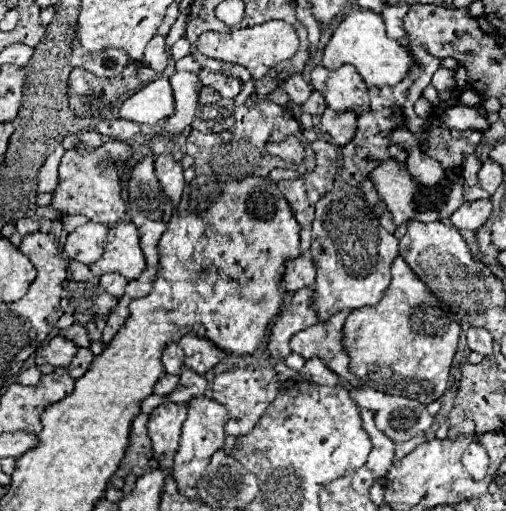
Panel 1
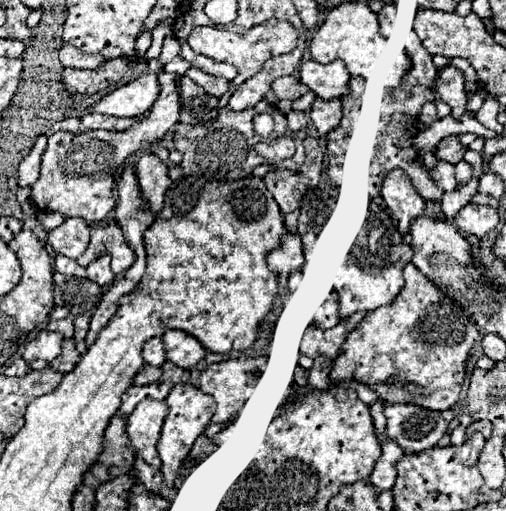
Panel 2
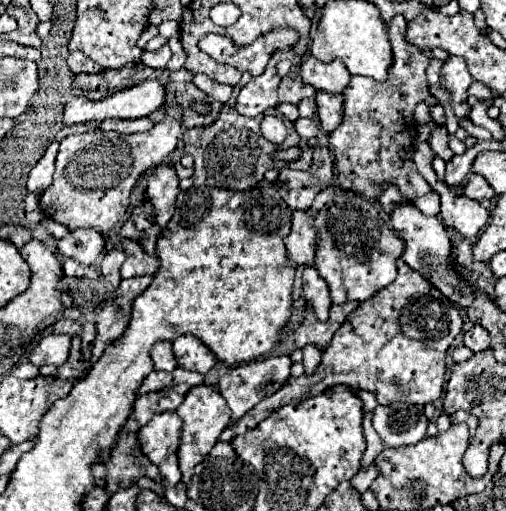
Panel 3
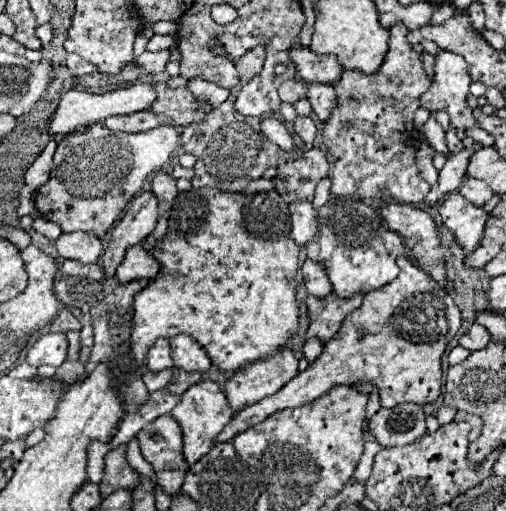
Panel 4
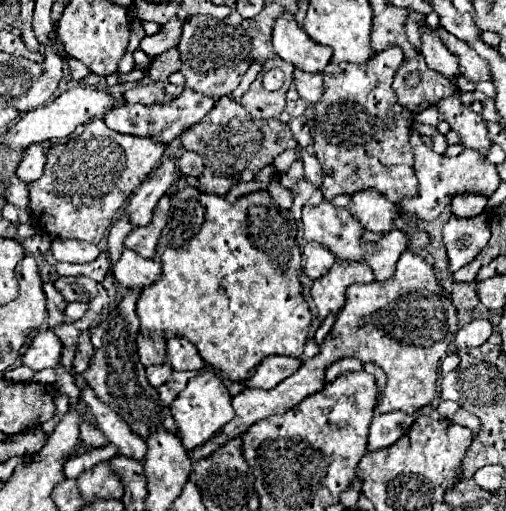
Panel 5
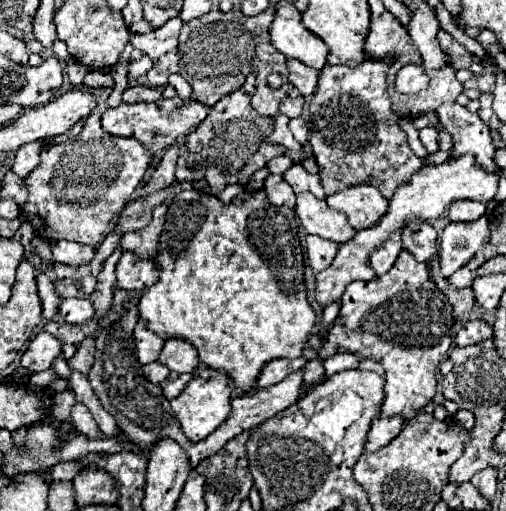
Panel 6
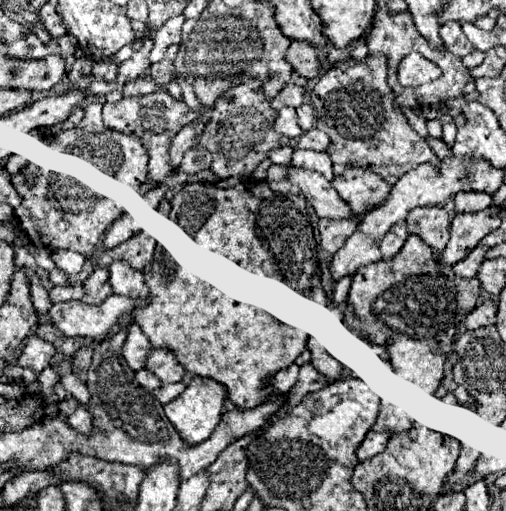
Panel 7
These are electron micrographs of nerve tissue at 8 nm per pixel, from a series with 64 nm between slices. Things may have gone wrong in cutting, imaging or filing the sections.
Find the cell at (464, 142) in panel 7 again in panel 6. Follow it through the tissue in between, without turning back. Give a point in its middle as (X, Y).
(472, 136)

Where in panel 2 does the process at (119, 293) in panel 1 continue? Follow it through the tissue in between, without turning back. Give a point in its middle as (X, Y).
(99, 272)

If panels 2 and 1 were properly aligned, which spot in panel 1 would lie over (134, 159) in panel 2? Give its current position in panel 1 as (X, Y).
(147, 165)

